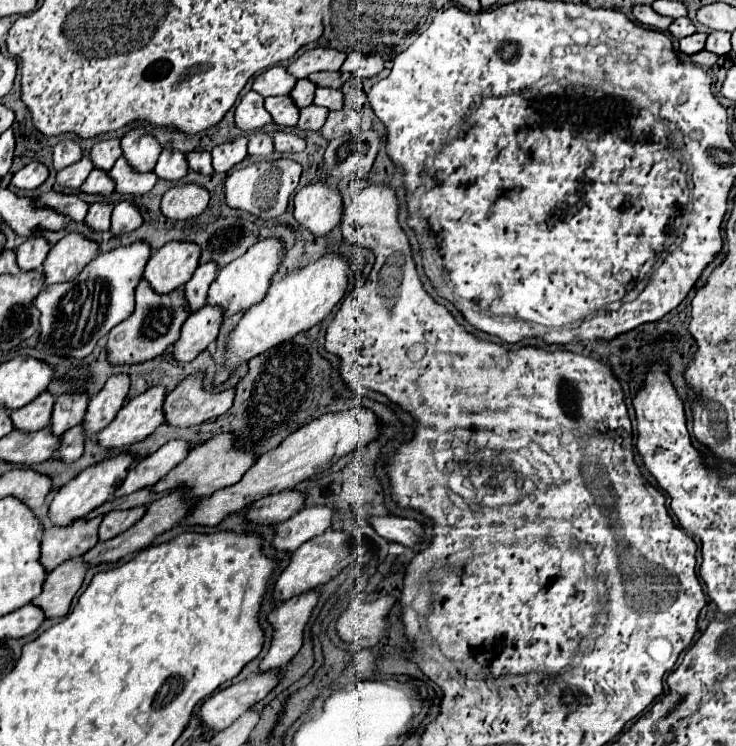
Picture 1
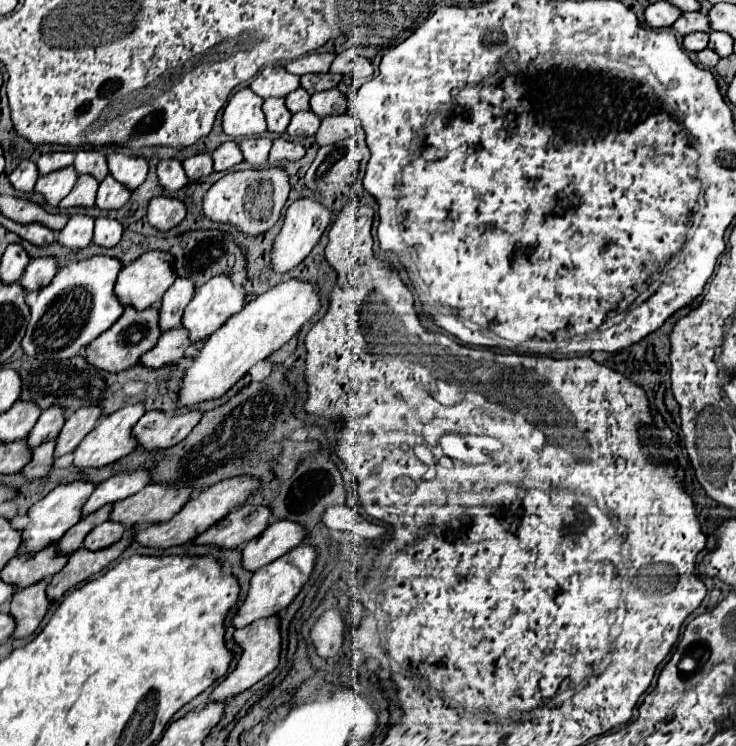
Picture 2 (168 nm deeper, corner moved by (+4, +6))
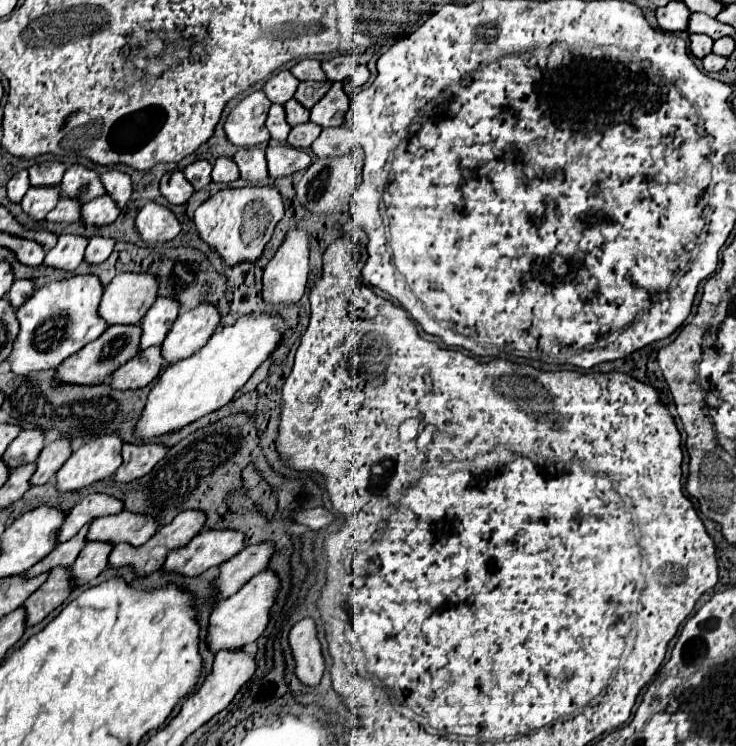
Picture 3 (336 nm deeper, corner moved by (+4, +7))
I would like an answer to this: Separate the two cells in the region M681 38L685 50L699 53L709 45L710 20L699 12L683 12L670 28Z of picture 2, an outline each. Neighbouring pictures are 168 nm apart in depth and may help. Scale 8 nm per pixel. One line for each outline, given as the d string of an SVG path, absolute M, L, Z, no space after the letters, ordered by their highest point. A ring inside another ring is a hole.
M683 12L670 29L680 38L690 33L711 32L709 17L699 12Z
M696 32L681 38L682 46L685 50L699 53L703 49L707 49L709 45L709 33Z

